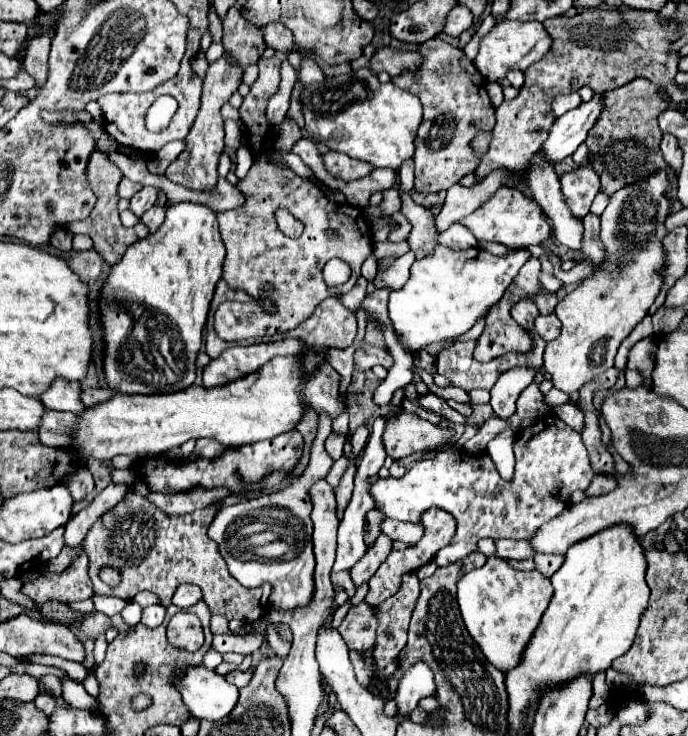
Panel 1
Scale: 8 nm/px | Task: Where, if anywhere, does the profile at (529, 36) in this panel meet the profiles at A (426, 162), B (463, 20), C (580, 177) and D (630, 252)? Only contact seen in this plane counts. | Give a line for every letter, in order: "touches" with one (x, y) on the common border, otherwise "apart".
A: touches (479, 71)
B: apart
C: apart
D: apart

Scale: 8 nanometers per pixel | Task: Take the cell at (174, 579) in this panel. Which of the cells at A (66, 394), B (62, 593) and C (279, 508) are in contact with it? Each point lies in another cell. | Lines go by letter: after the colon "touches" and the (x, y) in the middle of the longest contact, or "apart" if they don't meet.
A: apart
B: touches (87, 572)
C: touches (223, 557)

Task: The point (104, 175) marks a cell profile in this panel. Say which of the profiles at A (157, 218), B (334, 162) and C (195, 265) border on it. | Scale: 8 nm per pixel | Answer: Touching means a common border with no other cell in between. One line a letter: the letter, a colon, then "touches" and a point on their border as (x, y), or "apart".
A: touches (145, 226)
B: apart
C: touches (127, 249)

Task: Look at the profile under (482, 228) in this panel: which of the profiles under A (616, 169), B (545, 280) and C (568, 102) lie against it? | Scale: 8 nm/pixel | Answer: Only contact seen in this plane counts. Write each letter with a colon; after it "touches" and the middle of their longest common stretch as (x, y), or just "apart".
A: apart
B: apart
C: apart

